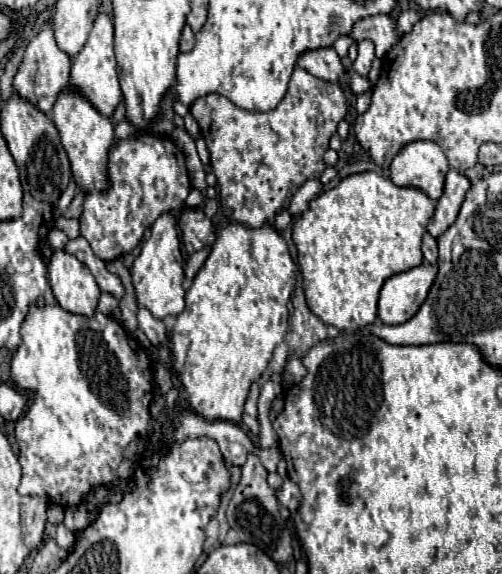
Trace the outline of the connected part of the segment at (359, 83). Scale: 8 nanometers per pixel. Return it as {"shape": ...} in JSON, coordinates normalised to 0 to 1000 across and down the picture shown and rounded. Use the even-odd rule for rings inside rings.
{"shape":[[[701,118],[697,122],[689,122],[689,129],[693,129],[693,146],[697,146],[697,157],[705,160],[705,164],[721,164],[721,160],[729,160],[741,146],[725,136],[725,132],[717,132],[717,129],[709,129]]]}

